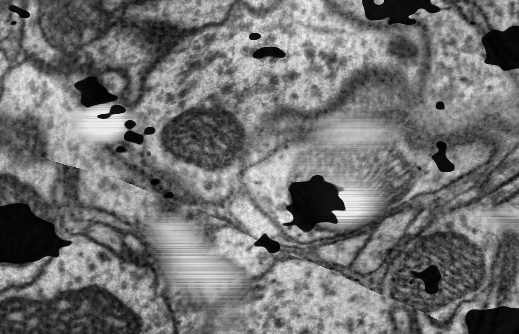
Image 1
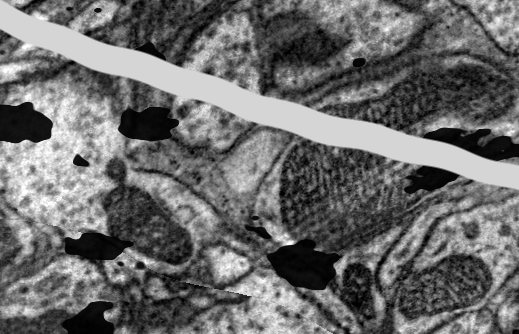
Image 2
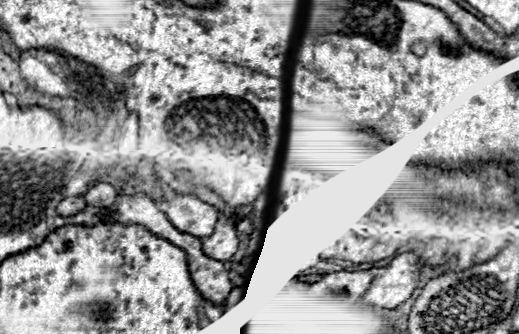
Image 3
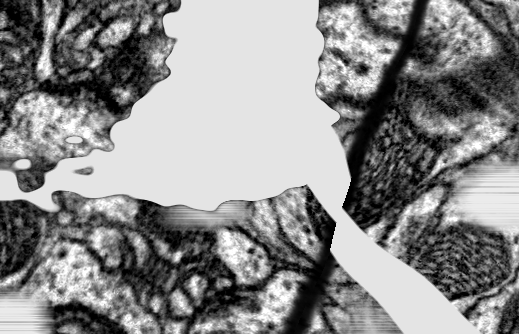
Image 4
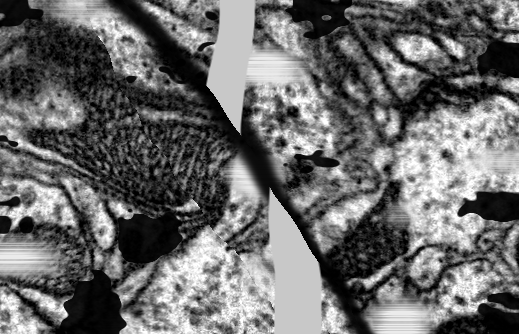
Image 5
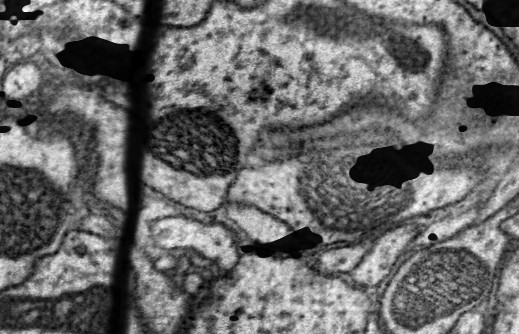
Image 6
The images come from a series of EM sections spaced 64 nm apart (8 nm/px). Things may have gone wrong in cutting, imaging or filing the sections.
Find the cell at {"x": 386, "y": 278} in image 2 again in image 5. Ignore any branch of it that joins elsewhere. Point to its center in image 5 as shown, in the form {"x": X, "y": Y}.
{"x": 93, "y": 212}

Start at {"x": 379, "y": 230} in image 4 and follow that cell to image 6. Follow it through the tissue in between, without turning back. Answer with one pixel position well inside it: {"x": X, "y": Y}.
{"x": 345, "y": 259}

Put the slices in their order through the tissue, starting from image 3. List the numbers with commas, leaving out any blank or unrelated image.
3, 6, 1, 4, 5, 2

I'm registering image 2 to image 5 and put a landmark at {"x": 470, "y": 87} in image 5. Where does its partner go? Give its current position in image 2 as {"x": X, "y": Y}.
{"x": 49, "y": 73}

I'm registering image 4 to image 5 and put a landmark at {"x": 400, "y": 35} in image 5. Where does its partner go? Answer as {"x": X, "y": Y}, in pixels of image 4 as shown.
{"x": 121, "y": 28}

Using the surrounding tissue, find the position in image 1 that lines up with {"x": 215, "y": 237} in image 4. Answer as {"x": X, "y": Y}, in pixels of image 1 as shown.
{"x": 225, "y": 239}

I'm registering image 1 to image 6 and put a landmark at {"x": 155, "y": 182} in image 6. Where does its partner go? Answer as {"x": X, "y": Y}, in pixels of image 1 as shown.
{"x": 164, "y": 178}

